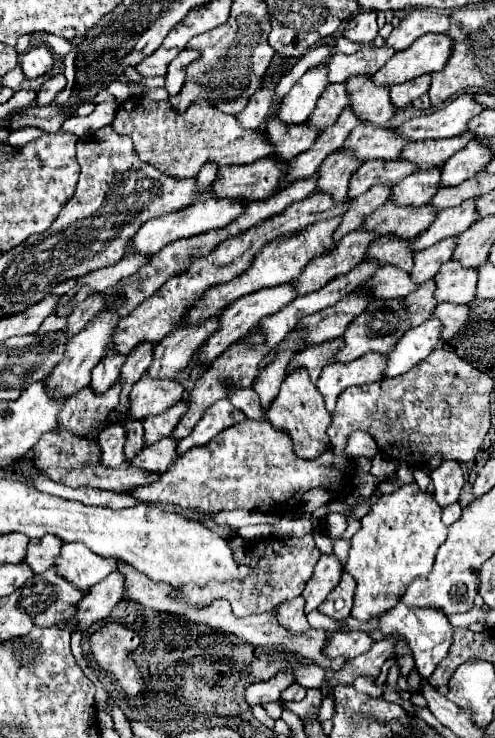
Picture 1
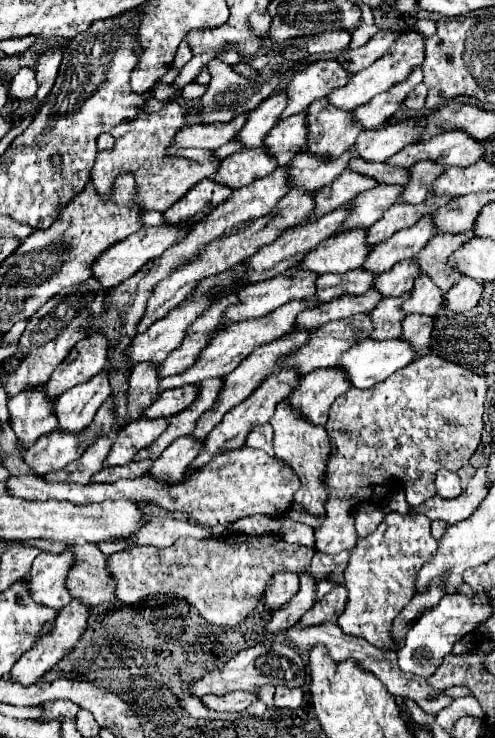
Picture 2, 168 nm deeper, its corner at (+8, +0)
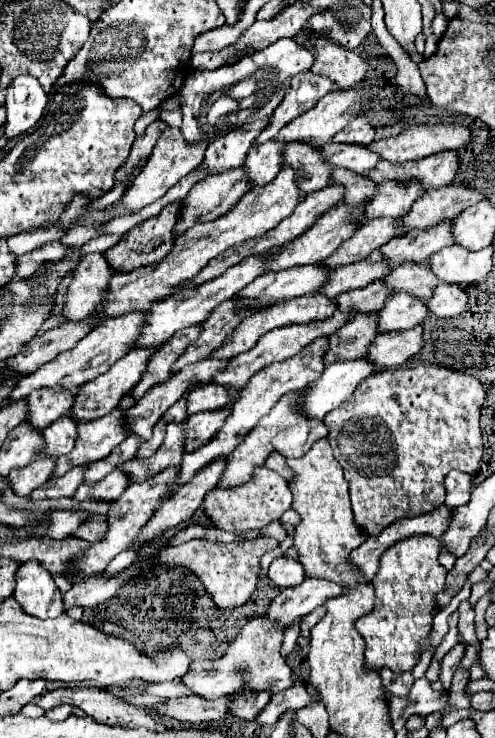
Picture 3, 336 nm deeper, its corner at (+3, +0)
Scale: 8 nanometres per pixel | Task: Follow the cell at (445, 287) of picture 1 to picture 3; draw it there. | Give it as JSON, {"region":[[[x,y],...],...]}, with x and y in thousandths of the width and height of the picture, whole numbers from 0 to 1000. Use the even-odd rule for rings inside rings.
{"region":[[[806,396],[778,409],[778,415],[766,420],[766,436],[762,450],[794,450],[794,447],[826,447],[846,442],[863,428],[863,415],[855,407],[834,404],[830,398]]]}

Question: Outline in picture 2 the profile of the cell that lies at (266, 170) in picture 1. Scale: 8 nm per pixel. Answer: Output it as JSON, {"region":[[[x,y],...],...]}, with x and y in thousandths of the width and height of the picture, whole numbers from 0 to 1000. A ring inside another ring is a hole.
{"region":[[[424,241],[408,244],[388,252],[388,257],[380,257],[372,268],[364,268],[347,282],[331,287],[335,301],[356,306],[404,301],[404,295],[412,295],[420,285],[428,285],[428,279],[444,279],[444,274],[453,274],[461,263],[469,263],[461,252],[444,252],[444,247],[428,247]]]}

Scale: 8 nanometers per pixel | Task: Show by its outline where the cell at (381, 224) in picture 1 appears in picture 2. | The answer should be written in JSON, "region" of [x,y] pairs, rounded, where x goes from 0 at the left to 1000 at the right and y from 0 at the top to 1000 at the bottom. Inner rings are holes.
{"region":[[[703,312],[703,317],[679,317],[630,336],[598,363],[659,371],[731,360],[743,339],[752,339],[752,331],[743,331],[735,317],[743,317],[743,312]]]}

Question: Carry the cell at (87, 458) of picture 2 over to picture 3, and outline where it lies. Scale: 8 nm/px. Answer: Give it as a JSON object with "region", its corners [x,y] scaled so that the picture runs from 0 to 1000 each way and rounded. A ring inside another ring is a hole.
{"region":[[[143,634],[131,645],[111,648],[103,653],[91,653],[87,659],[79,659],[75,664],[63,667],[63,678],[79,680],[91,675],[143,675],[156,664],[156,659],[168,653],[168,642],[176,634]]]}

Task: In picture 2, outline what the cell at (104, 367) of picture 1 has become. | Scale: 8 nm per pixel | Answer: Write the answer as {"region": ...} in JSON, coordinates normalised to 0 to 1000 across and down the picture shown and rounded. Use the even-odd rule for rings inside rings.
{"region":[[[202,504],[194,512],[182,512],[145,528],[133,528],[109,550],[117,577],[137,585],[166,585],[194,564],[194,556],[218,542],[218,537],[222,523],[214,504]]]}

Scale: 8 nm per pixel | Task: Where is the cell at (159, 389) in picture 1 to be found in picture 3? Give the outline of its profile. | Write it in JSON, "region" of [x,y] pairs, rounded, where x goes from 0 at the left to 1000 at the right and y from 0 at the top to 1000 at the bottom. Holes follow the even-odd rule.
{"region":[[[418,520],[382,534],[378,542],[378,561],[394,558],[422,558],[422,556],[446,556],[463,550],[463,534],[451,523],[438,520]]]}

